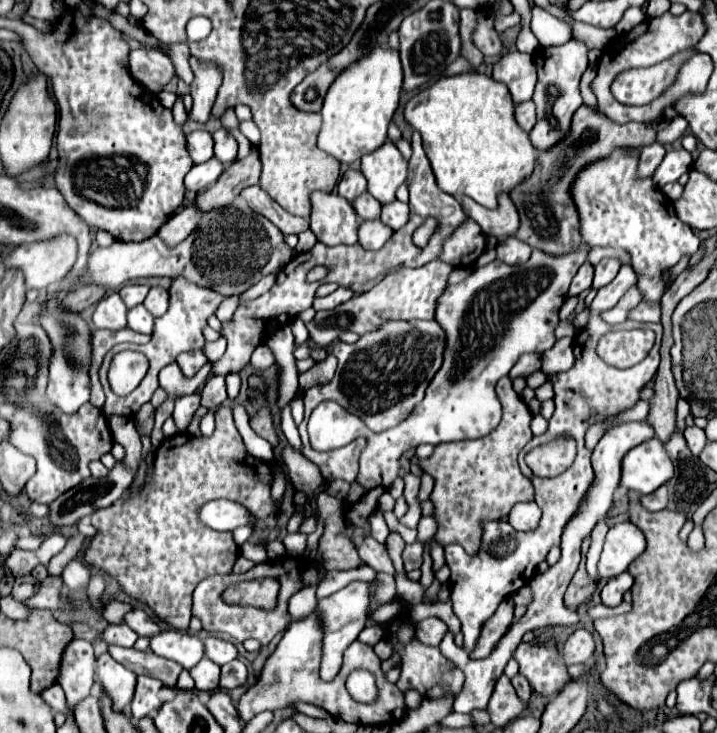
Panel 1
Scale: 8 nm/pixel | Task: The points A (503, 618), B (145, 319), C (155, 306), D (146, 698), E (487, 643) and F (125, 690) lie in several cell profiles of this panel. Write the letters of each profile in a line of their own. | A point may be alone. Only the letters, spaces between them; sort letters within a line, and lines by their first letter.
A E
B
C
D
F

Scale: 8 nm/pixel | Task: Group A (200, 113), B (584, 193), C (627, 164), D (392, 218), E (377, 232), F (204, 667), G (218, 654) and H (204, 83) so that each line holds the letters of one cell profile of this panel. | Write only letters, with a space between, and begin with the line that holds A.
A H
B C
D
E
F
G

